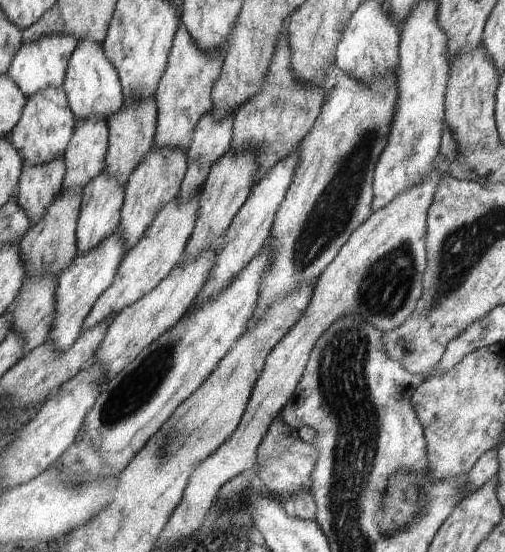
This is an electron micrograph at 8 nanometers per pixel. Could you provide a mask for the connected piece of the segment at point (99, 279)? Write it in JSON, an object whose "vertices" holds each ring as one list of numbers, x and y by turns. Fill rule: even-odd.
{"vertices":[[116,229,104,242,88,254,79,254,71,267,59,275,57,290,57,323,49,340,52,340,58,352,71,349,83,333,86,319,95,309,98,299,113,287,118,271,127,257,128,247,121,231]]}

